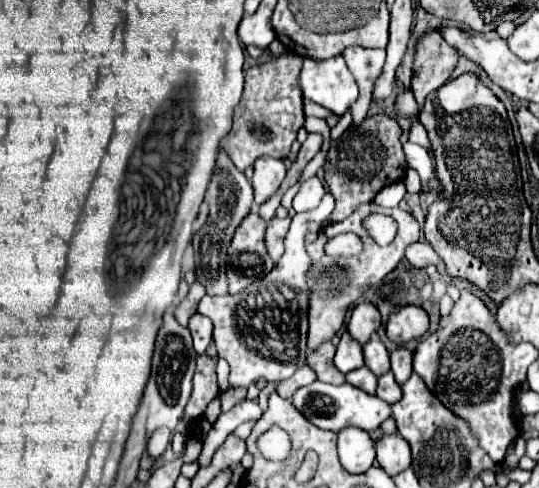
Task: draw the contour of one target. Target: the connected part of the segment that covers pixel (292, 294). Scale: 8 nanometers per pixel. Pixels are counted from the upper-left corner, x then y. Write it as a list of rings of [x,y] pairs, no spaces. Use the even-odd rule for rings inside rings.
[[[324,195],[322,203],[308,213],[298,213],[292,219],[288,235],[284,239],[284,255],[276,267],[260,281],[254,289],[254,283],[240,291],[238,295],[204,295],[198,313],[206,315],[214,323],[214,343],[218,357],[226,359],[230,365],[230,385],[246,387],[258,379],[284,381],[296,369],[306,365],[306,307],[308,307],[308,287],[306,271],[310,269],[310,257],[306,255],[304,235],[308,231],[308,221],[312,217],[330,217],[334,209],[334,197]],[[250,345],[264,345],[264,355]]]

